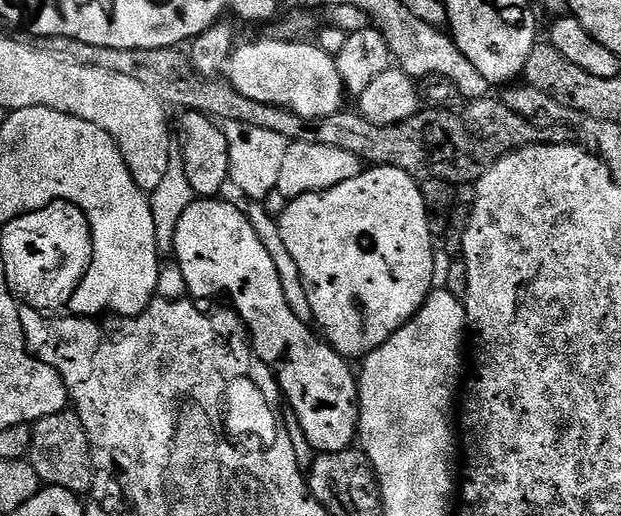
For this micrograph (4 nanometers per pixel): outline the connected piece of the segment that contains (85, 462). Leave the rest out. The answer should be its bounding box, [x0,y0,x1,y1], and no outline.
[29,411,95,495]

